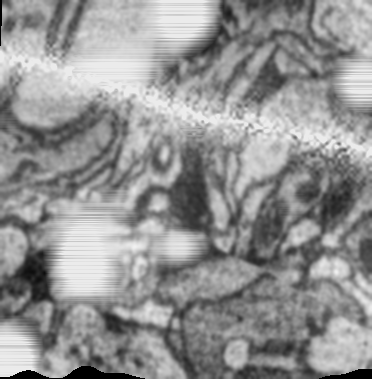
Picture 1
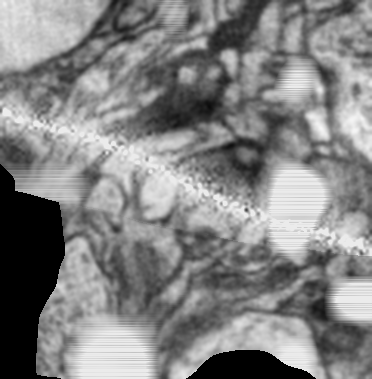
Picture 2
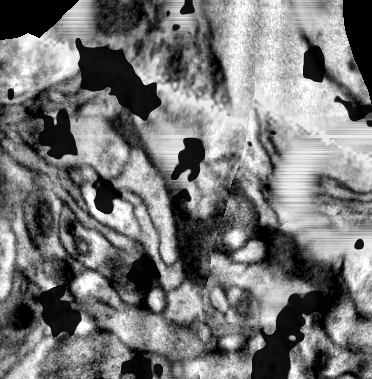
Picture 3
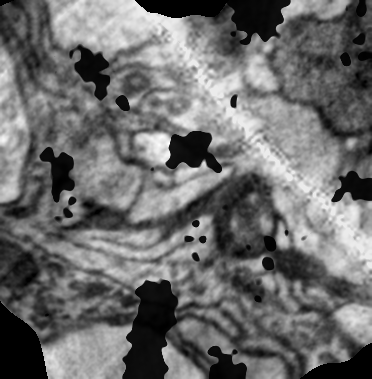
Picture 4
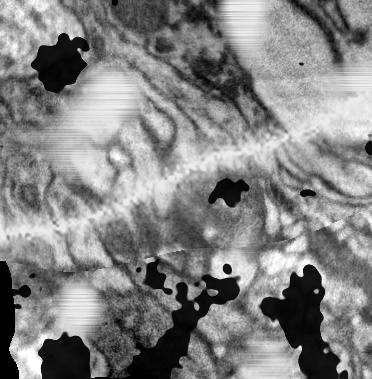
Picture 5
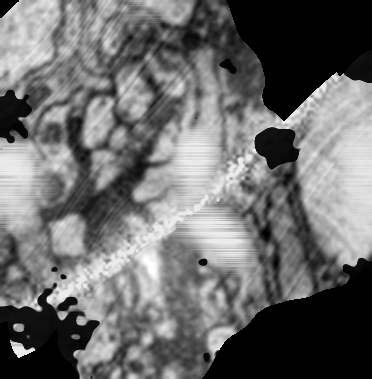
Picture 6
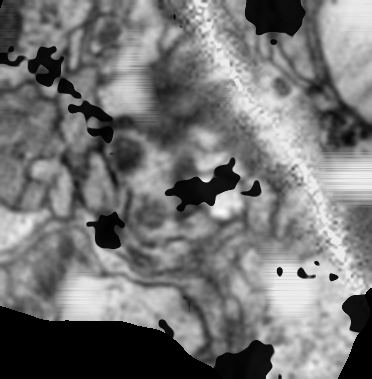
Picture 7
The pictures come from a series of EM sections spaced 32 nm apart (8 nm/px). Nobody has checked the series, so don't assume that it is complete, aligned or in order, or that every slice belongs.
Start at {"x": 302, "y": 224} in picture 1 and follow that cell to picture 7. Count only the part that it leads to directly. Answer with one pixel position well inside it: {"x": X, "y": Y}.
{"x": 95, "y": 186}

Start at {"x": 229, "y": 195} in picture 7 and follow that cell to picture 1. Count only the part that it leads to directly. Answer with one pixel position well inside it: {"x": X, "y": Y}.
{"x": 261, "y": 156}

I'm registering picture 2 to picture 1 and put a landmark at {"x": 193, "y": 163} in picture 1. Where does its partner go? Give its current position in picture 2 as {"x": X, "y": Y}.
{"x": 137, "y": 125}

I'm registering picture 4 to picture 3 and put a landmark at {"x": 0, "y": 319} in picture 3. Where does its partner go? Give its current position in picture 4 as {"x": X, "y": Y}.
{"x": 215, "y": 23}

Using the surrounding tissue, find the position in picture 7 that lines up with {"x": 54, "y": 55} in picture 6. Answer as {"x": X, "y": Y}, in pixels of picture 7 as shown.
{"x": 178, "y": 289}

